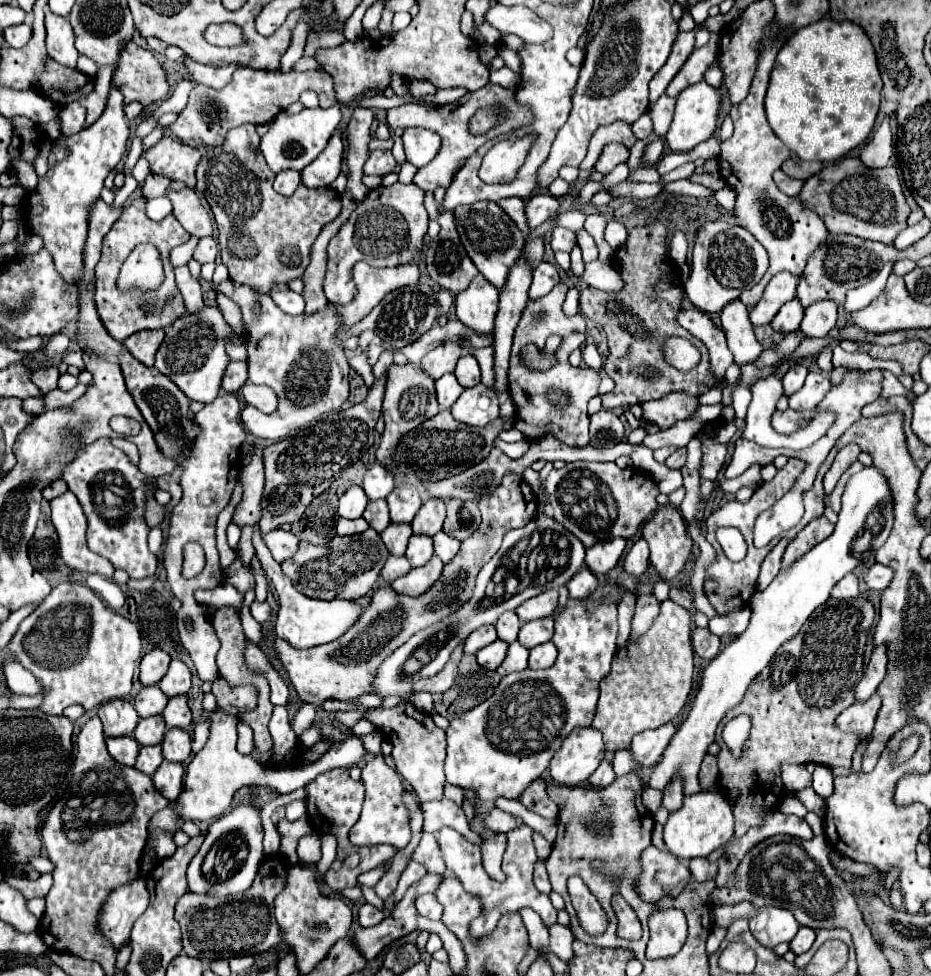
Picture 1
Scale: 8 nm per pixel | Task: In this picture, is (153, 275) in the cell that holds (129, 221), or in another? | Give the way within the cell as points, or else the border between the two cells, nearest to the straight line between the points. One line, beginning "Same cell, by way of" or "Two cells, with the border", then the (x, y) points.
Two cells, with the border (129, 289), (156, 289), (163, 282), (164, 271), (160, 251), (154, 245), (140, 244), (136, 249), (133, 249), (124, 261), (121, 271)

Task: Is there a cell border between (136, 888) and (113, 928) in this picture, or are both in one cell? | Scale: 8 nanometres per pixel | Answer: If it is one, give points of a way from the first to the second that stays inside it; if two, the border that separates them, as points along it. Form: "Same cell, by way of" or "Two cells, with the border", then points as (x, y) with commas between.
Same cell, by way of (127, 903)

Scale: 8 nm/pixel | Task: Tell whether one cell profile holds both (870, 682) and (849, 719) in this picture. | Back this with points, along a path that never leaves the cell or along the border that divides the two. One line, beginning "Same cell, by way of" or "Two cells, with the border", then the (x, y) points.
Two cells, with the border (857, 701), (863, 702), (864, 700), (870, 699), (871, 695), (874, 695), (877, 692)

